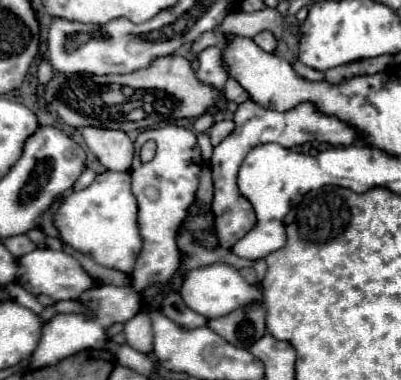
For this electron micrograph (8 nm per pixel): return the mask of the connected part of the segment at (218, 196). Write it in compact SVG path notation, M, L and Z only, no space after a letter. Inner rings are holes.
M248 100L240 104L238 110L234 112L234 122L236 122L236 128L214 148L214 154L210 160L212 178L214 178L212 210L216 216L214 224L216 224L216 234L218 234L222 248L232 248L240 238L244 238L256 226L256 214L252 210L252 204L244 196L240 196L236 188L238 168L252 148L260 144L268 144L268 142L276 142L284 148L294 148L310 140L328 142L332 146L348 146L358 140L356 132L350 126L346 126L344 122L340 122L334 116L324 116L316 112L312 104L300 104L290 112L276 112L276 110L264 110L256 102Z

